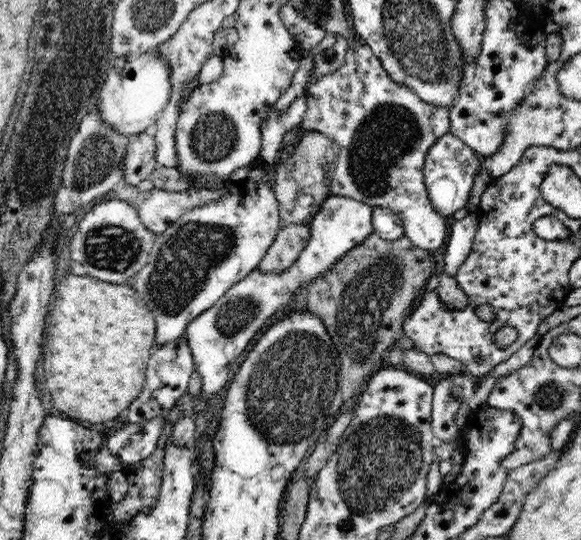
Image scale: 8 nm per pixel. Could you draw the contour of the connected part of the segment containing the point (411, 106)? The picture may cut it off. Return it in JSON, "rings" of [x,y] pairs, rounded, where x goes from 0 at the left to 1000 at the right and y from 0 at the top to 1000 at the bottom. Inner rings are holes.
{"rings":[[[623,76],[601,85],[594,117],[580,131],[556,139],[528,161],[528,202],[516,235],[522,244],[542,243],[582,269],[582,294],[571,320],[570,361],[613,369],[635,381],[670,385],[692,409],[695,435],[714,457],[738,469],[762,457],[771,443],[766,402],[740,374],[728,324],[731,285],[761,250],[775,244],[775,202],[731,191],[707,163],[670,143],[656,111]]]}

